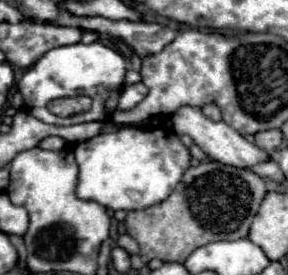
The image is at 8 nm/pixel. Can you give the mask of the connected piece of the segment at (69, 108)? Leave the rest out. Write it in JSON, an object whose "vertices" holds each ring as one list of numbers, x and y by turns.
{"vertices":[[82,95,54,99,54,101,50,101,50,103,48,103,48,109,50,109,54,115,70,117,70,115,76,115,76,113,78,113,78,101,82,101]]}

